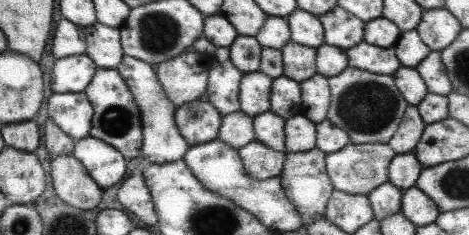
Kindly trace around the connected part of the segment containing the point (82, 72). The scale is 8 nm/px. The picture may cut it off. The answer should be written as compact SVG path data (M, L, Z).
M85 54L57 58L51 71L51 90L59 94L84 92L96 69Z

